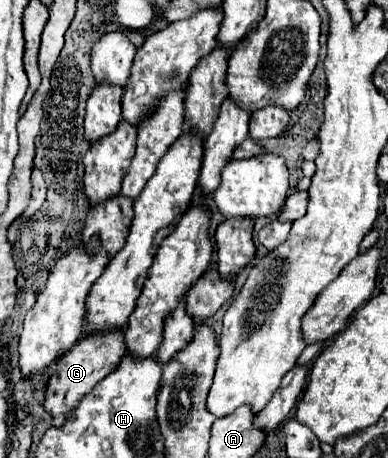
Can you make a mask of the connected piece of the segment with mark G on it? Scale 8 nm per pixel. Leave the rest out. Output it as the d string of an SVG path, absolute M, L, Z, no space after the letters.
M108 331L108 333L110 335L84 337L80 343L76 343L76 347L72 347L56 361L54 371L46 385L46 399L44 399L44 409L52 415L54 427L62 427L66 423L64 419L68 419L70 413L78 407L80 399L88 395L106 375L110 375L118 367L120 359L126 355L124 333L122 331Z

